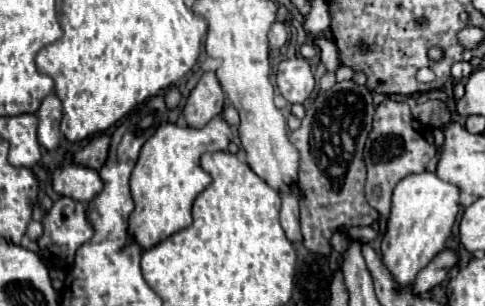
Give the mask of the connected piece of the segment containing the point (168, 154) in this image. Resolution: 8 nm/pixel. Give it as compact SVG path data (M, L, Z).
M217 114L203 128L165 122L165 126L161 124L157 132L143 144L139 160L131 172L131 194L135 200L135 210L129 218L129 232L135 236L143 250L191 224L193 200L213 182L213 178L201 168L199 160L205 152L227 150L231 142L231 126L221 114Z

